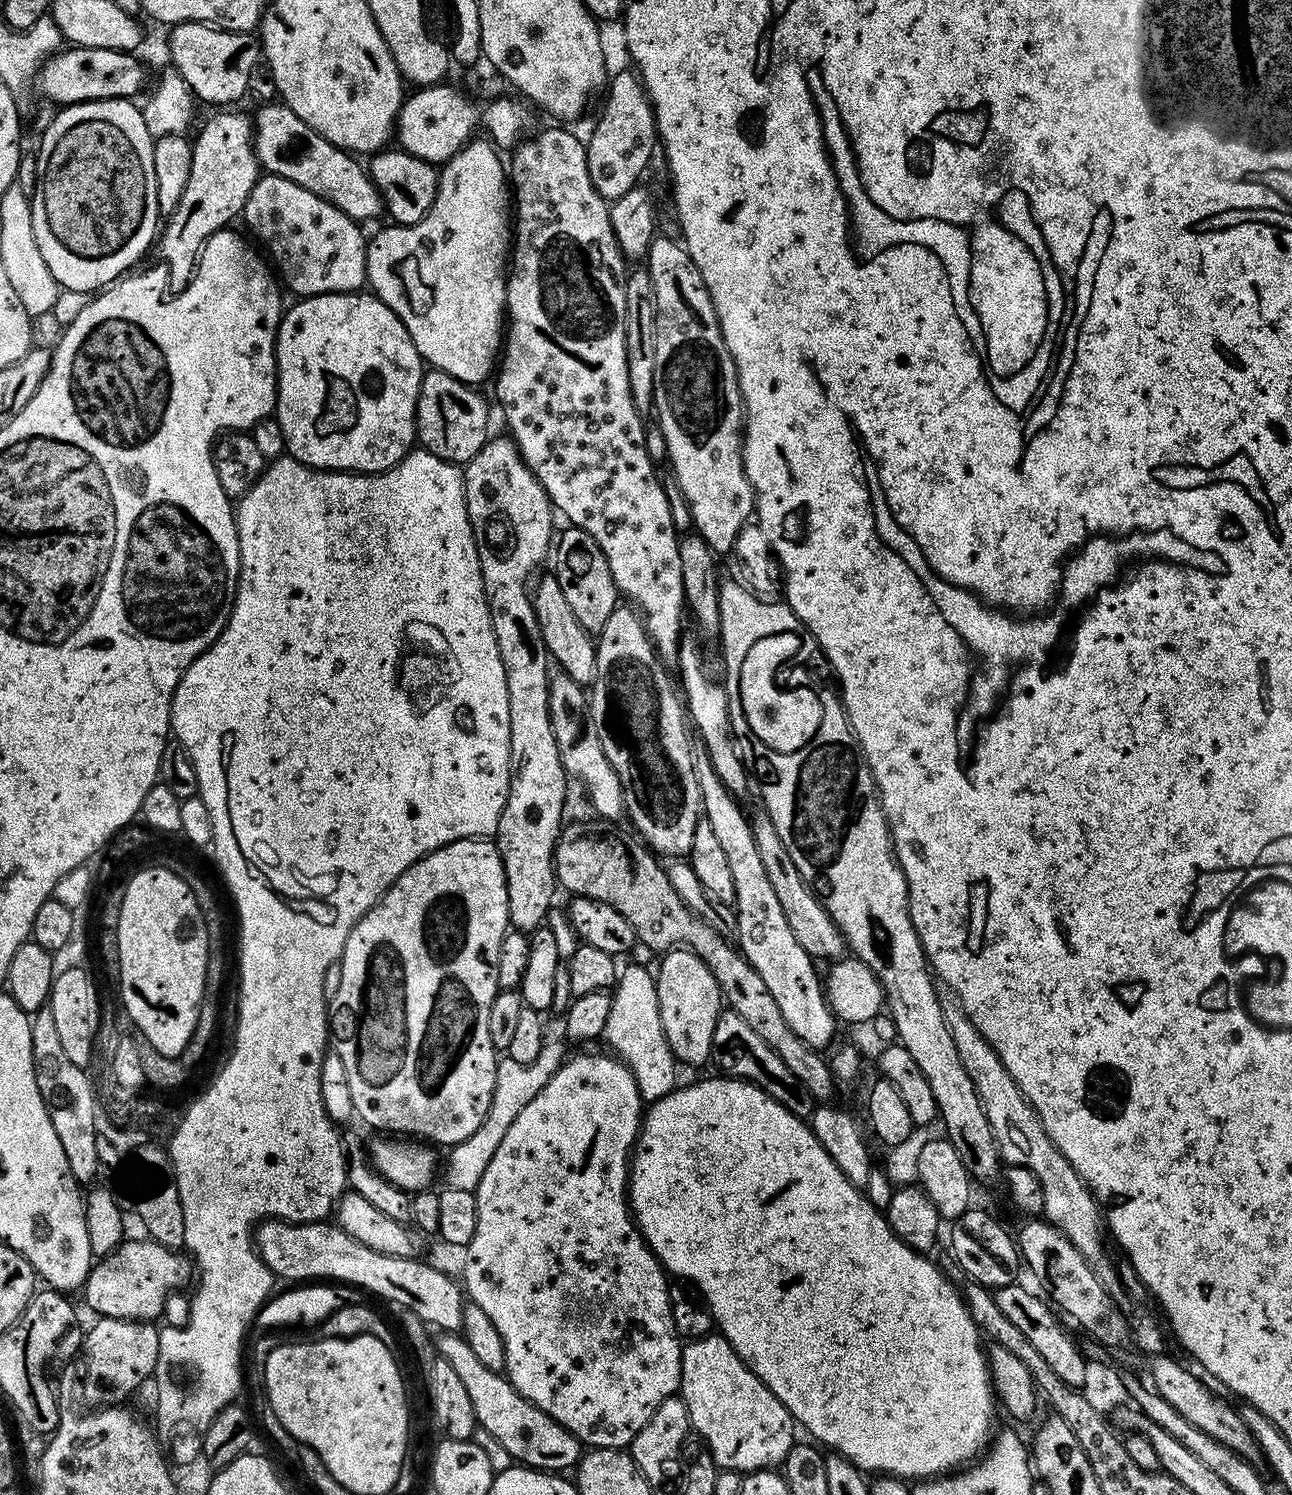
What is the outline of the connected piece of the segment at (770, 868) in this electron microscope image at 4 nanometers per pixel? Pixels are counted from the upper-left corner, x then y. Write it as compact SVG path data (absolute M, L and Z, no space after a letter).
M756 806L750 812L750 823L762 866L770 877L770 886L774 886L774 894L778 894L778 902L782 906L782 914L786 914L786 922L790 922L790 930L794 930L794 938L798 938L802 950L806 950L817 961L835 962L841 959L846 952L844 936L820 904L816 893L808 887L802 874L798 874L798 866L794 866L794 858L790 858L786 846L782 846L782 838L778 838L778 830L774 830L774 822L768 811L763 806Z

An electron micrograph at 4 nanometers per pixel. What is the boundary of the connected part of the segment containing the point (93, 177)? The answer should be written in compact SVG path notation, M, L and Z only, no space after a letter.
M121 98L61 107L40 144L36 192L30 197L34 238L61 289L92 294L111 285L131 269L131 264L138 263L157 239L162 217L154 178L154 138L147 132L141 109L132 103Z

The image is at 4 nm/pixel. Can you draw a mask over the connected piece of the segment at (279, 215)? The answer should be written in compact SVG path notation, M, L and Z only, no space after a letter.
M261 175L250 190L250 198L246 198L242 220L248 223L249 230L264 243L263 251L269 257L276 256L275 267L283 287L287 291L289 288L297 292L297 297L321 296L327 292L359 292L365 287L368 278L366 236L360 233L361 225L342 214L342 210L330 206L330 202L318 198L318 194L310 194L310 190L281 176Z

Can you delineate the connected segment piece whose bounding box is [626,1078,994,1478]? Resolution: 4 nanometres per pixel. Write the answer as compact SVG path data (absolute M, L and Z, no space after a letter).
M735 1078L719 1079L720 1080L700 1080L697 1084L686 1085L685 1088L683 1088L683 1086L677 1086L673 1088L670 1094L663 1096L661 1100L651 1101L643 1113L640 1135L634 1145L634 1151L630 1156L626 1199L632 1214L632 1219L636 1221L640 1235L643 1236L646 1243L648 1243L649 1250L660 1259L660 1264L664 1267L664 1271L669 1277L675 1278L675 1276L681 1276L682 1279L689 1280L689 1282L704 1295L704 1297L702 1297L703 1303L706 1305L708 1311L711 1312L719 1335L727 1338L730 1342L730 1346L734 1346L734 1350L742 1358L744 1365L777 1396L782 1402L782 1406L786 1406L786 1410L792 1416L793 1421L795 1421L803 1431L805 1428L805 1430L813 1436L813 1438L811 1437L813 1441L821 1440L821 1442L816 1442L823 1445L825 1449L828 1447L828 1450L843 1456L844 1459L856 1465L856 1467L865 1474L876 1472L872 1474L883 1474L897 1478L909 1478L908 1476L920 1476L916 1478L936 1478L941 1474L951 1473L953 1470L975 1461L977 1457L985 1451L986 1445L990 1440L990 1433L993 1431L992 1400L994 1404L994 1389L992 1386L992 1378L988 1371L988 1358L982 1344L980 1348L982 1333L980 1329L976 1327L975 1322L970 1318L970 1314L966 1310L964 1299L960 1296L957 1285L955 1283L952 1285L951 1282L940 1273L939 1266L931 1264L931 1262L928 1261L929 1257L927 1255L917 1252L916 1249L910 1247L909 1244L903 1244L903 1242L900 1241L892 1232L892 1227L888 1224L887 1215L885 1215L883 1211L876 1212L875 1206L860 1193L863 1191L861 1191L857 1185L848 1181L846 1174L842 1174L842 1170L838 1170L838 1166L834 1166L834 1158L830 1158L830 1154L826 1154L822 1142L818 1142L818 1138L812 1133L811 1127L809 1127L801 1117L795 1116L790 1110L786 1110L786 1106L782 1106L773 1096L766 1094L756 1084L749 1084L747 1080L737 1080Z

